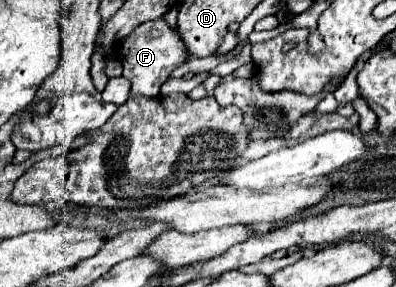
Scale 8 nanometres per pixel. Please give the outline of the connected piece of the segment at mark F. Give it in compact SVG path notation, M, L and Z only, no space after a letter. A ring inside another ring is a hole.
M164 18L144 22L124 42L124 78L132 82L132 94L154 98L160 94L160 86L168 80L170 72L188 60L190 52L178 30L170 28Z

